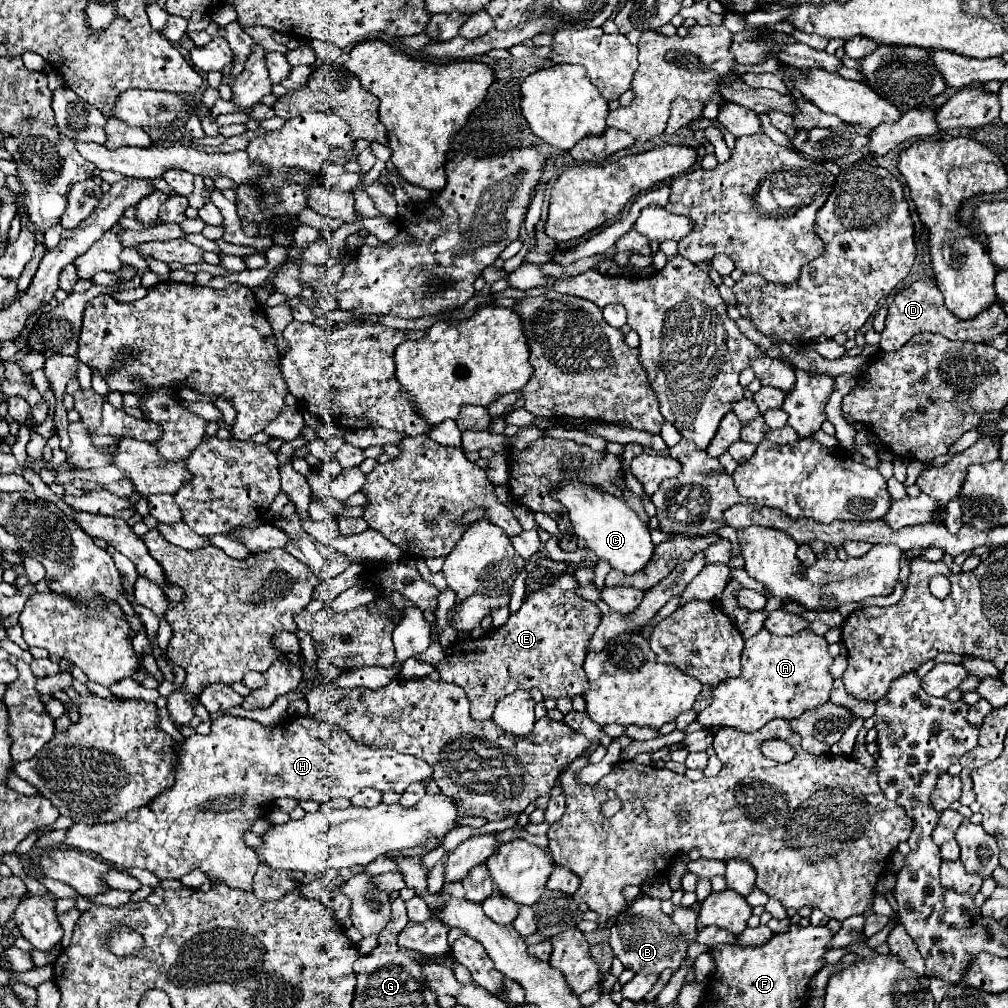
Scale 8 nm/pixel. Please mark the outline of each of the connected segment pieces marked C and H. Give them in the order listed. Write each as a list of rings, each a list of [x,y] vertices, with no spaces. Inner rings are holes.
[[[563,483],[555,491],[553,499],[561,501],[567,507],[575,535],[585,539],[587,547],[601,561],[607,561],[611,569],[617,569],[629,575],[643,569],[651,561],[655,545],[651,541],[649,529],[623,499],[607,495],[605,491],[599,491],[595,487],[583,487],[573,483]]]
[[[221,715],[213,721],[209,735],[193,735],[185,743],[179,743],[177,755],[179,763],[175,787],[161,793],[149,805],[127,813],[115,823],[71,825],[63,845],[67,849],[93,853],[107,863],[119,865],[117,869],[123,871],[139,867],[155,873],[159,879],[181,879],[189,871],[199,869],[211,879],[225,879],[225,885],[229,887],[251,891],[259,859],[255,851],[245,845],[243,835],[251,831],[259,817],[267,815],[269,807],[275,805],[277,799],[313,799],[323,805],[335,797],[351,799],[365,787],[403,793],[409,783],[431,777],[431,767],[421,759],[397,753],[395,749],[369,749],[365,745],[357,745],[341,727],[323,723],[319,719],[307,719],[307,715],[289,717],[289,721],[277,725],[263,725],[253,719]]]

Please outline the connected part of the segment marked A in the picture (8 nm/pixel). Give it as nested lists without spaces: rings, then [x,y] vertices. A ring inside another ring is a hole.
[[[761,629],[761,633],[745,641],[741,675],[715,687],[711,705],[697,715],[697,721],[705,727],[729,725],[741,731],[757,731],[775,717],[795,719],[803,711],[829,701],[829,691],[833,687],[833,677],[829,675],[831,661],[833,657],[827,651],[825,637],[809,629],[791,637],[777,637]]]

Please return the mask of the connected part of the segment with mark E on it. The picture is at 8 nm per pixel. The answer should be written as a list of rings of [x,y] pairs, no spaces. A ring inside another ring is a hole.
[[[563,573],[553,587],[531,593],[521,609],[503,627],[491,631],[491,635],[467,639],[447,649],[447,657],[437,665],[437,671],[443,681],[465,689],[473,719],[491,719],[495,703],[517,689],[537,687],[543,699],[575,697],[587,691],[589,683],[583,671],[585,647],[603,613],[595,603],[583,599],[577,587],[577,577]]]

